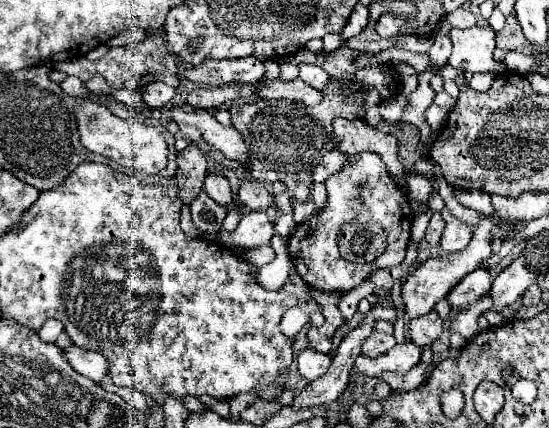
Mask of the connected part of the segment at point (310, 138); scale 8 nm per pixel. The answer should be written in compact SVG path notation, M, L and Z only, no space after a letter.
M329 80L329 84L321 92L321 102L317 106L299 106L299 110L285 108L285 102L253 102L253 104L235 104L229 108L233 126L241 132L249 158L251 158L251 174L253 180L261 184L283 182L289 190L299 184L313 184L313 168L321 164L325 152L333 150L337 140L333 134L333 118L355 120L359 102L343 104L341 82Z

